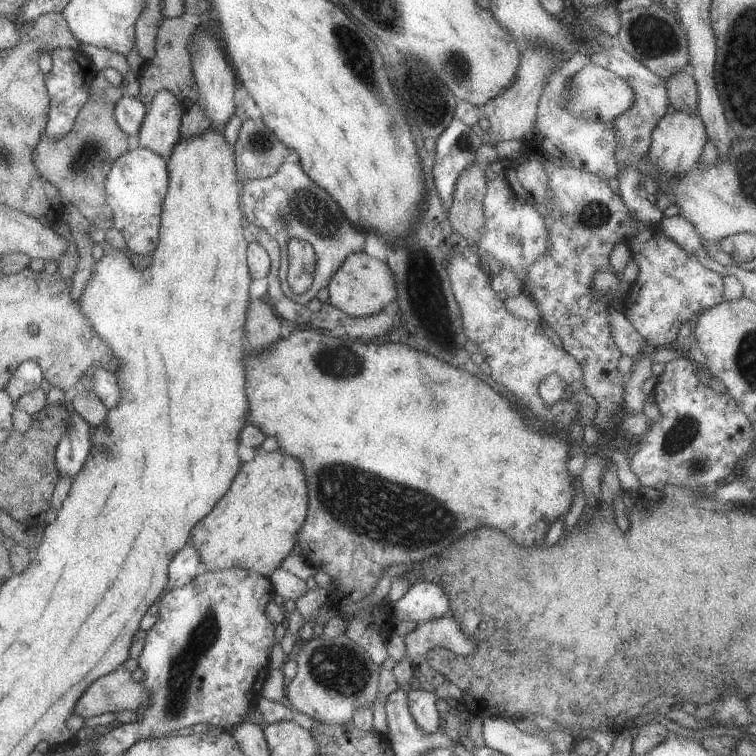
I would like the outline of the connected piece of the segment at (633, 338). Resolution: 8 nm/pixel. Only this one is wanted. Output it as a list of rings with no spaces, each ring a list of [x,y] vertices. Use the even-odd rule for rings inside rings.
[[[608,308],[607,315],[613,342],[621,355],[635,359],[644,347],[650,349],[644,337],[635,330],[635,327],[622,312],[615,312],[615,310]]]

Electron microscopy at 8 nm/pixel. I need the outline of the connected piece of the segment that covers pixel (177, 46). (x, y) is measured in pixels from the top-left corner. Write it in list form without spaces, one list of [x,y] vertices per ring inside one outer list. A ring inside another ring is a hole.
[[[182,17],[162,18],[155,37],[153,58],[144,61],[137,73],[140,90],[138,98],[148,107],[153,100],[153,96],[160,90],[169,90],[180,104],[186,109],[197,99],[197,90],[194,74],[191,68],[191,58],[187,44],[191,40],[191,34],[195,30],[195,25],[187,22]]]

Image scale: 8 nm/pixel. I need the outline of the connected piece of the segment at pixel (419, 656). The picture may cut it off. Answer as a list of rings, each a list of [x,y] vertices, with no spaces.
[[[449,613],[432,621],[417,623],[412,631],[403,636],[403,642],[406,656],[415,673],[434,687],[444,684],[449,688],[449,683],[439,671],[427,665],[425,656],[429,650],[439,646],[464,657],[477,650],[473,640],[460,629],[459,623],[455,622]]]

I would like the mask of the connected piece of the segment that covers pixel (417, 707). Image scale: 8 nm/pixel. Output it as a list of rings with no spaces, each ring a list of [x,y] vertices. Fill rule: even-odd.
[[[413,687],[407,693],[408,709],[419,730],[425,735],[435,733],[439,728],[439,715],[435,707],[436,696],[434,691],[427,692]]]

